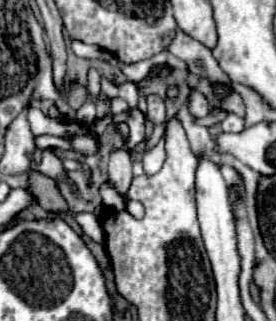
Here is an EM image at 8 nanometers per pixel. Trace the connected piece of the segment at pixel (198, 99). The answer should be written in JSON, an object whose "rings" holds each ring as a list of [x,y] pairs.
{"rings":[[[202,93],[190,95],[190,113],[194,117],[206,117],[210,111],[212,111],[212,107],[208,105],[208,99]]]}

